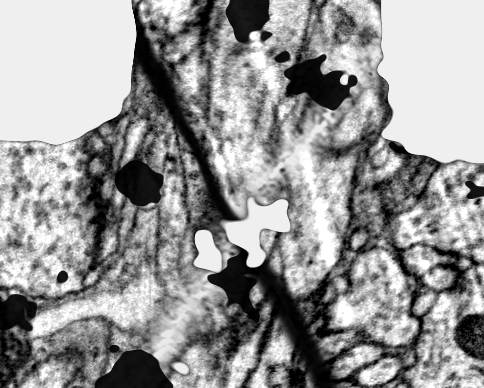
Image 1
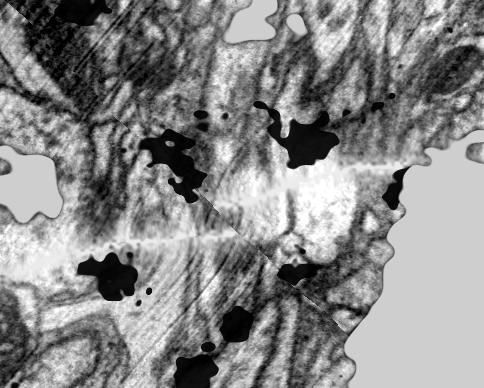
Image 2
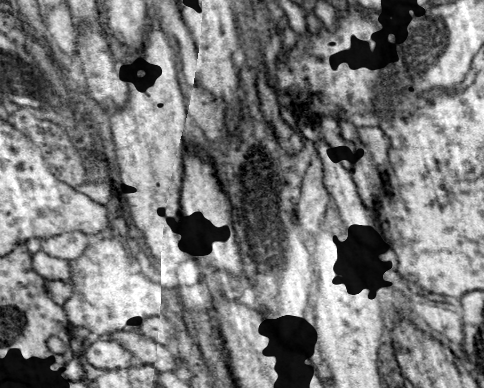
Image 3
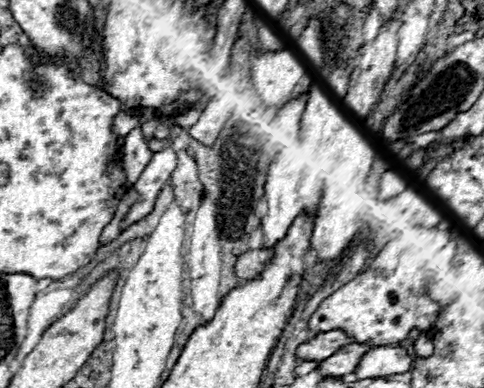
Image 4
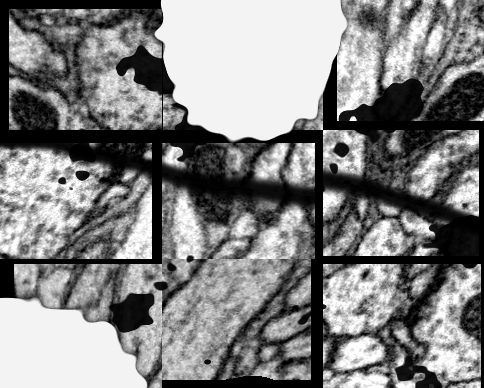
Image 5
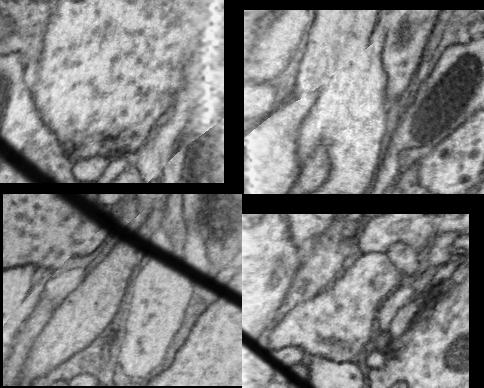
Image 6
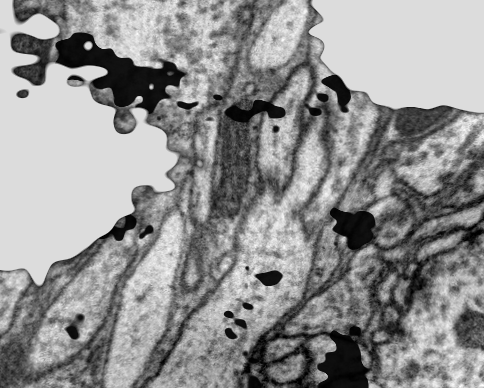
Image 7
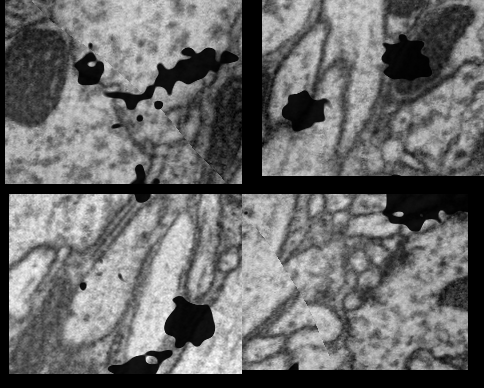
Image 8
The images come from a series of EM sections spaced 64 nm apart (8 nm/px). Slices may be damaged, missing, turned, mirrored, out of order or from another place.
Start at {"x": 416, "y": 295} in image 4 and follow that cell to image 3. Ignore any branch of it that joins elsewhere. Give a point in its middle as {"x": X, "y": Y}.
{"x": 105, "y": 297}

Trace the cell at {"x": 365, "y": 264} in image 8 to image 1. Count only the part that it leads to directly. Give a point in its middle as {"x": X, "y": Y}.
{"x": 441, "y": 278}

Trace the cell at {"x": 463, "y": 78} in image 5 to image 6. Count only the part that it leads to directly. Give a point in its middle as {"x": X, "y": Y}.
{"x": 470, "y": 76}

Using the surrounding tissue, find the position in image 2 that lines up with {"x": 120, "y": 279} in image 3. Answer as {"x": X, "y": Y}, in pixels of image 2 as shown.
{"x": 371, "y": 276}

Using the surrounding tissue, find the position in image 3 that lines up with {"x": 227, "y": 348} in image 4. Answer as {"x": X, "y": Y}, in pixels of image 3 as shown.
{"x": 266, "y": 361}

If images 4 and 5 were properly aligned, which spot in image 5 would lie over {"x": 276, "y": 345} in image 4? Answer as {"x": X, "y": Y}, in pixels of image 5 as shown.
{"x": 251, "y": 319}

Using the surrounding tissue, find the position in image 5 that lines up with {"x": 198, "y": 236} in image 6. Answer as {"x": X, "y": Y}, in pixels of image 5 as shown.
{"x": 191, "y": 201}

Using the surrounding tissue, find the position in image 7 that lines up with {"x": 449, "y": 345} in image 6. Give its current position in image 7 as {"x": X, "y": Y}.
{"x": 455, "y": 324}

